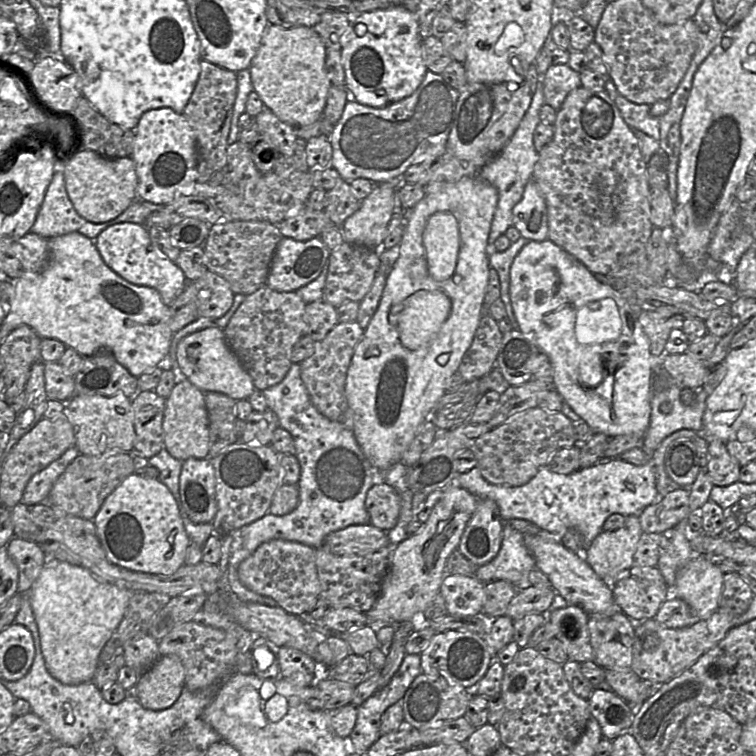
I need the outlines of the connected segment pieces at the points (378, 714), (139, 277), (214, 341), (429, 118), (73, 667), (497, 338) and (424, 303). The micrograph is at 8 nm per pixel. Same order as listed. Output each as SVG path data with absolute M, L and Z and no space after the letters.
M407 654L388 685L378 689L357 707L355 727L350 736L344 738L349 748L359 753L367 752L382 735L380 725L383 713L402 700L413 680L422 672L420 654Z
M129 222L110 225L99 233L94 243L99 255L111 270L132 284L154 288L168 306L188 282L181 268L154 246L144 225Z
M208 327L184 337L177 345L176 358L187 379L205 392L223 393L236 401L247 399L255 391L249 373L227 343L224 330L220 327Z
M427 70L419 87L410 96L397 102L375 108L355 100L347 101L339 121L329 135L332 146L331 167L336 169L345 181L366 178L375 186L377 183L402 178L402 174L414 161L430 156L442 156L452 129L458 95L459 92L440 74Z
M59 560L44 563L30 588L30 602L45 665L55 679L66 685L93 681L99 666L99 655L123 620L133 592L101 580L82 566Z
M491 315L482 316L471 346L464 354L458 373L466 382L479 379L496 365L503 334Z
M420 290L404 301L404 308L396 314L396 326L401 344L409 350L427 345L438 333L451 312L450 298L440 290Z

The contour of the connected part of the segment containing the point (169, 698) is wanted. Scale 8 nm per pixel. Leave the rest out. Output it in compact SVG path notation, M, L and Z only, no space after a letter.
M162 655L137 681L138 700L151 710L164 710L179 698L185 686L185 668L176 655Z

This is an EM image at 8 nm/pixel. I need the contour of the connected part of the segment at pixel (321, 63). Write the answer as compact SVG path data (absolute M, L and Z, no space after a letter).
M269 24L249 70L253 90L264 108L295 127L308 126L323 116L331 82L325 70L326 46L319 34L307 26L285 28Z

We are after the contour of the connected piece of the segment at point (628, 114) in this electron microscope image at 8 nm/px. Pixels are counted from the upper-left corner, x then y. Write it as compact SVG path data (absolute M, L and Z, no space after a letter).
M621 94L614 101L629 127L640 130L655 140L660 140L660 119L650 114L651 105L635 104Z

